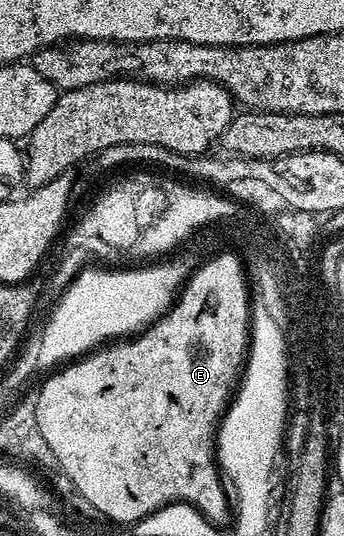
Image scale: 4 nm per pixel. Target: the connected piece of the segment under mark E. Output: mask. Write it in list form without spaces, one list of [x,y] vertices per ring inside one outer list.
[[[228,254],[222,260],[214,260],[214,264],[198,270],[198,280],[190,284],[190,292],[186,292],[186,300],[178,304],[178,312],[174,312],[170,320],[159,316],[158,328],[154,328],[154,332],[150,332],[146,340],[138,340],[138,344],[130,344],[127,348],[114,348],[114,352],[106,352],[106,356],[79,359],[66,366],[71,368],[48,377],[46,388],[37,389],[36,422],[40,434],[44,436],[44,442],[48,442],[55,465],[59,469],[62,467],[63,477],[67,481],[77,480],[77,484],[86,491],[93,504],[97,507],[104,506],[111,514],[116,514],[118,520],[130,520],[130,516],[141,515],[141,511],[153,508],[154,504],[162,504],[163,500],[174,496],[186,496],[186,499],[194,500],[194,504],[202,504],[206,512],[217,516],[226,510],[226,504],[222,504],[222,492],[218,492],[218,480],[214,480],[214,468],[210,468],[210,428],[214,428],[214,416],[218,416],[218,411],[228,407],[228,401],[235,391],[230,380],[234,380],[234,371],[238,368],[238,356],[248,348],[248,317],[252,308],[248,300],[246,304],[246,280],[242,277],[242,272],[244,274],[244,268],[237,255]]]

